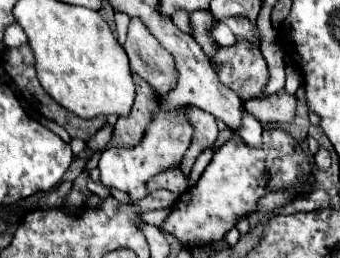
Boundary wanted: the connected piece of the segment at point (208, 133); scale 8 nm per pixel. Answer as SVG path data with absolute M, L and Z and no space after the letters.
M186 105L182 107L182 113L186 113L186 119L190 121L190 125L194 127L194 135L192 135L192 143L184 155L180 163L180 169L189 182L190 169L196 161L196 157L206 149L212 147L216 137L218 137L218 125L212 113L206 113L194 105Z

